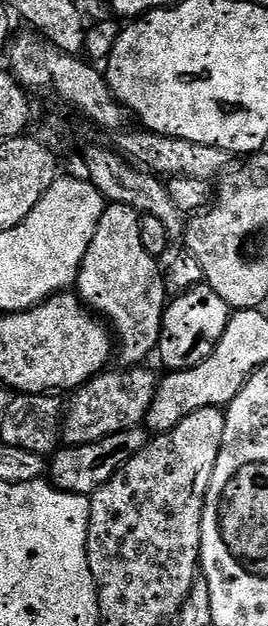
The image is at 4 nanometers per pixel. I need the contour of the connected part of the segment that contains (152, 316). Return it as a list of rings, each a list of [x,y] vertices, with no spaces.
[[[107,203],[96,226],[96,234],[92,234],[92,242],[84,254],[84,262],[80,266],[76,281],[77,295],[81,296],[103,321],[108,322],[116,337],[117,359],[119,356],[121,363],[126,366],[141,365],[149,356],[155,355],[168,303],[168,293],[162,281],[162,268],[159,261],[150,256],[148,250],[144,250],[144,241],[140,239],[141,225],[142,216],[132,206]]]

